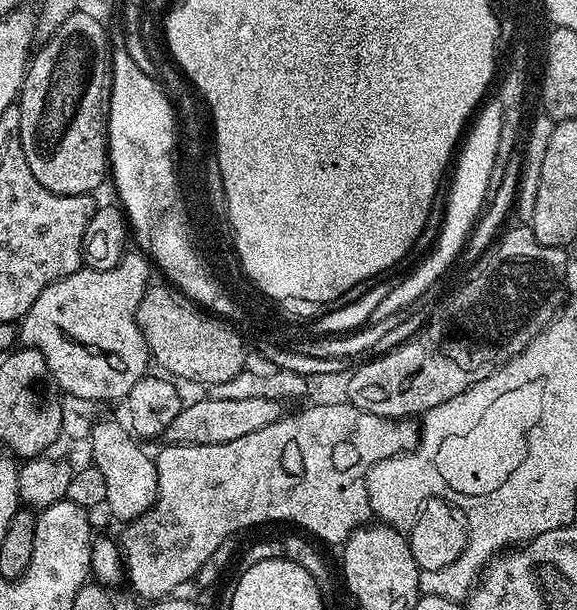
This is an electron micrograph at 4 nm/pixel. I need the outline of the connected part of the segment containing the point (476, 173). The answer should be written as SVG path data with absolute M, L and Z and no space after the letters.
M498 95L492 96L491 102L489 101L474 114L473 120L458 146L457 156L453 161L453 172L450 174L450 177L452 176L451 194L447 197L447 214L443 217L443 230L439 233L439 242L436 243L435 250L400 285L399 282L392 284L391 288L372 304L370 324L378 324L387 315L401 311L402 308L411 309L414 306L414 301L454 263L455 256L464 252L467 238L471 236L471 230L488 200L489 174L493 171L497 147L501 141L501 129L503 121L506 119L505 108Z

